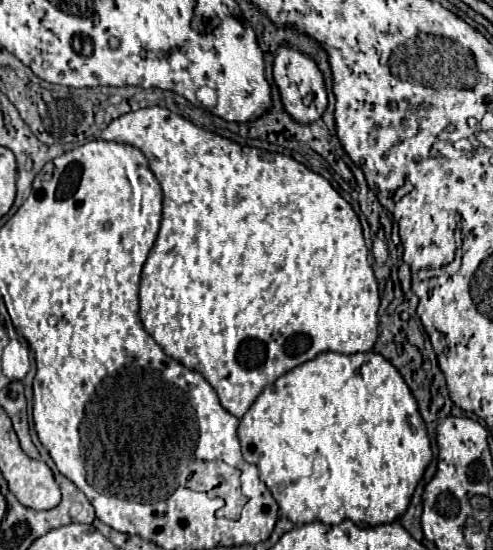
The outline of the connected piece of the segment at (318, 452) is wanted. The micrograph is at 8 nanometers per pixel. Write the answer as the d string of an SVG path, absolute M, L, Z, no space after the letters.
M327 351L327 353L321 353L319 357L315 357L313 361L307 361L303 365L295 367L291 373L285 373L283 377L279 377L279 381L275 381L273 385L267 385L263 389L263 393L255 399L251 409L241 419L237 433L241 435L241 451L243 451L245 461L253 463L259 469L259 479L271 491L273 499L279 505L281 515L285 515L295 525L305 525L305 523L313 523L313 521L337 525L345 519L353 521L357 527L377 527L377 525L385 525L385 523L395 523L407 511L411 497L413 497L427 465L431 463L431 457L433 457L427 429L419 415L415 397L411 395L409 387L405 385L403 377L399 375L399 371L387 359L383 359L381 355L377 355L373 351L355 353L355 355L341 355L341 353Z

